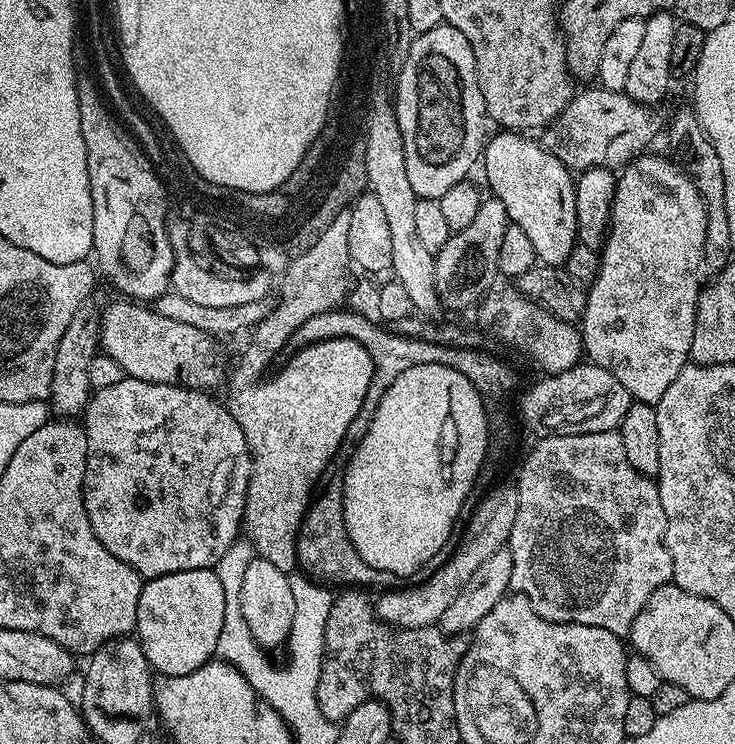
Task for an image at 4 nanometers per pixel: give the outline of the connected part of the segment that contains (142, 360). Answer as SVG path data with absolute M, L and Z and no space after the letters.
M120 302L112 304L105 312L99 313L100 338L99 347L103 355L114 358L118 366L122 366L125 376L133 376L155 384L181 384L184 388L199 388L201 390L216 390L220 383L225 383L224 352L220 349L221 341L214 336L208 336L194 326L185 326L182 322L174 322L170 318L162 318L155 307L145 306L140 302Z

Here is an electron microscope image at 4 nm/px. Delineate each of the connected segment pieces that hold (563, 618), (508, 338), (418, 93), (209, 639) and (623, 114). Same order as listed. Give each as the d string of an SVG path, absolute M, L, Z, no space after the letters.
M616 430L594 434L541 436L535 442L537 444L529 450L528 457L520 468L520 480L515 481L518 490L518 515L514 518L514 530L510 530L510 538L506 545L508 553L512 555L511 591L525 596L539 616L555 624L598 626L602 630L610 630L610 634L615 636L627 637L631 633L634 618L638 618L650 594L654 594L654 590L672 580L672 555L664 542L666 514L662 510L662 498L656 489L655 479L644 476L638 470L634 470L630 462L626 462L626 446L622 446L622 438Z
M515 287L512 288L504 288L501 292L493 290L480 301L478 311L481 322L479 323L485 329L493 328L502 343L517 348L530 363L537 364L541 368L541 373L571 372L581 363L585 355L581 329L576 324L567 324L564 320L559 320L541 304L528 299Z
M442 23L434 30L419 33L413 39L404 63L399 65L400 77L396 80L396 96L394 107L396 121L402 130L404 143L404 161L406 174L410 178L410 186L416 197L422 200L438 200L450 186L458 186L458 182L469 179L472 167L477 167L481 159L486 135L486 113L482 90L478 86L478 74L474 62L474 50L470 50L470 42L462 35L462 30Z
M211 568L182 570L149 580L141 587L134 636L140 641L149 666L161 677L185 676L216 656L218 638L226 632L224 615L228 612L228 596L217 572Z
M588 86L585 88L588 88L585 90L585 92L577 91L575 95L573 95L571 102L569 102L569 104L566 106L566 110L562 110L560 117L553 120L552 123L547 125L542 132L542 143L544 147L547 148L549 152L553 152L556 157L562 161L567 168L569 168L569 170L575 170L577 173L581 173L585 172L585 170L588 168L610 168L613 170L619 169L625 164L631 164L637 156L641 155L641 153L647 149L644 147L646 147L647 144L659 134L659 132L661 135L662 129L665 127L666 120L665 117L664 119L660 117L659 114L656 113L656 110L653 110L651 107L643 104L639 104L637 100L632 100L627 94L624 93L624 91L611 92L610 90L606 90L605 88L599 86Z

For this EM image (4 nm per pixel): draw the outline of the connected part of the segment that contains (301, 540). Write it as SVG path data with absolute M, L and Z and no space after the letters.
M313 502L308 506L308 512L304 520L300 523L300 528L296 531L296 558L299 569L313 581L322 584L340 584L342 588L364 588L366 584L382 586L388 590L397 587L397 579L389 575L388 572L374 570L366 565L354 550L353 543L350 542L346 534L346 526L339 515L336 516L330 509L324 508L320 512L319 503Z

